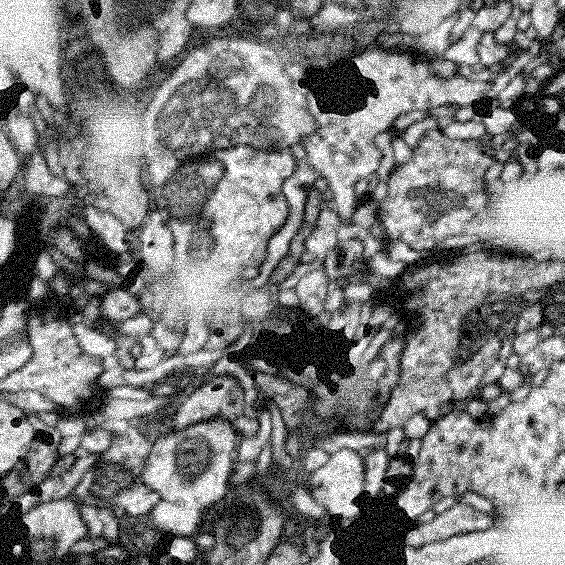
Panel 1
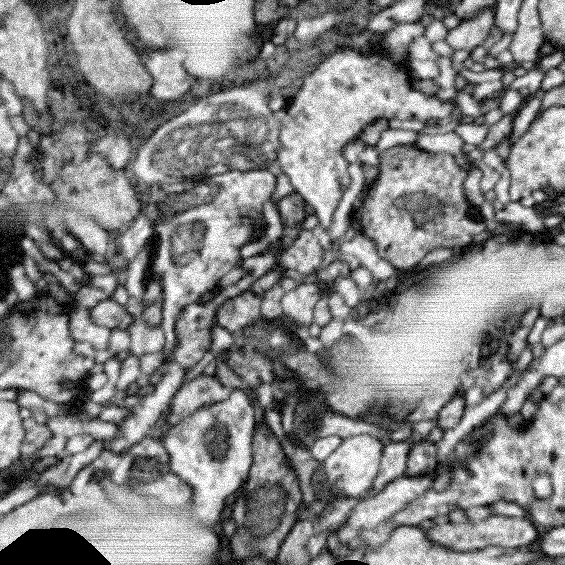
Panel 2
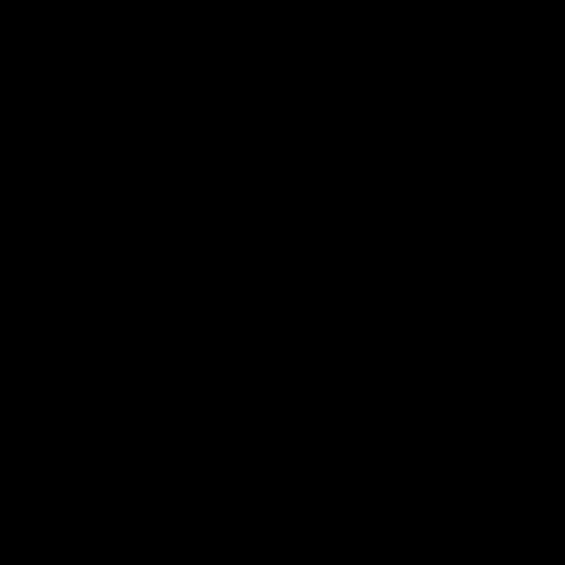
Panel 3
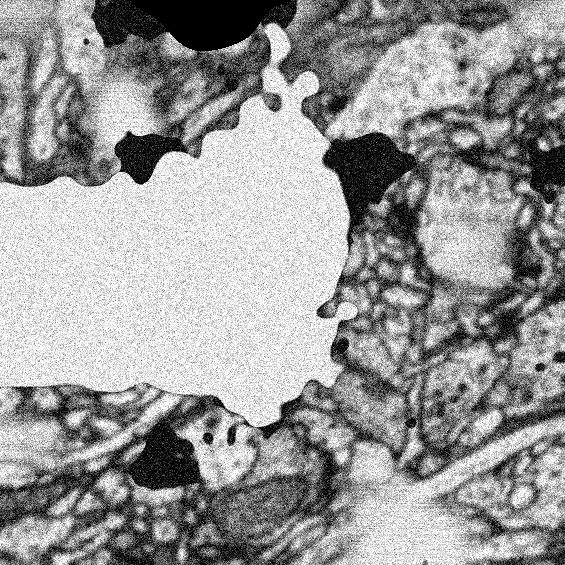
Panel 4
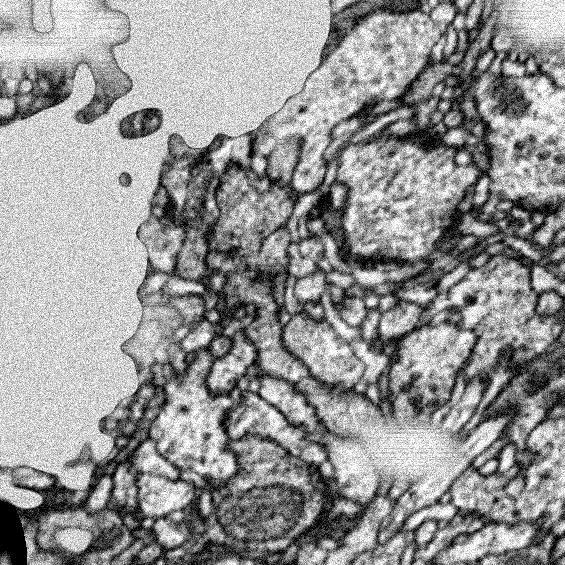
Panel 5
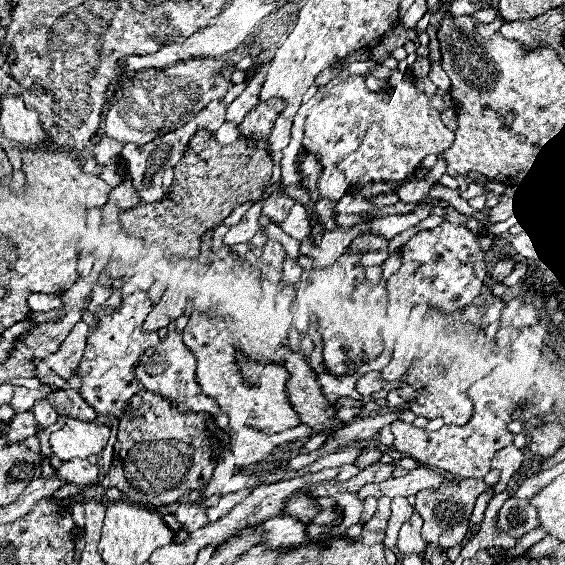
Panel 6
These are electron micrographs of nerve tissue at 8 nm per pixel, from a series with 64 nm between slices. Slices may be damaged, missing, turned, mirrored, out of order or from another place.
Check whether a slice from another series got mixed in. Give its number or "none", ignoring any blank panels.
none

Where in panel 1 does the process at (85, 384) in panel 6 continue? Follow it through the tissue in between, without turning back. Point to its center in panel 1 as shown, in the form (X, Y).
(190, 469)

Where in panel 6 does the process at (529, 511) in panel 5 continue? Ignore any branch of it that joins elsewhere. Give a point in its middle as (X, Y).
(467, 451)

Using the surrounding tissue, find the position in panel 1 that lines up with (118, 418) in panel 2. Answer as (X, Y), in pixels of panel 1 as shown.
(130, 415)

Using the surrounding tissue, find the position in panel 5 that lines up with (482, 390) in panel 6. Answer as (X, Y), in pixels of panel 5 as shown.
(553, 430)

